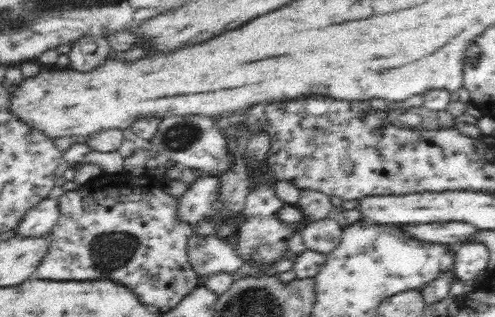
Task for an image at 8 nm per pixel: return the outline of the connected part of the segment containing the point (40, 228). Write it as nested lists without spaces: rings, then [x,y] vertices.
[[[45,198],[27,211],[19,223],[18,233],[21,236],[42,236],[49,234],[61,217],[61,208],[57,198]]]

